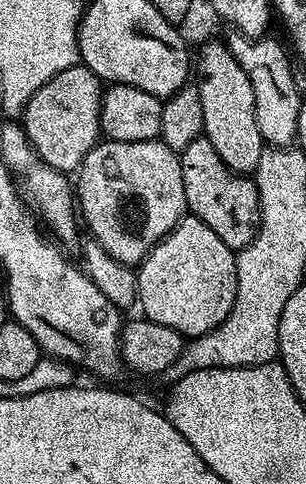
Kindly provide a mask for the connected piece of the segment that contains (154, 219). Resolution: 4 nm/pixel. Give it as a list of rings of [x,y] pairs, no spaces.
[[[161,139],[152,141],[99,140],[76,170],[76,209],[83,226],[90,228],[89,236],[120,263],[134,267],[144,260],[158,242],[187,216],[184,195],[184,175],[180,175],[181,156],[169,149]]]

